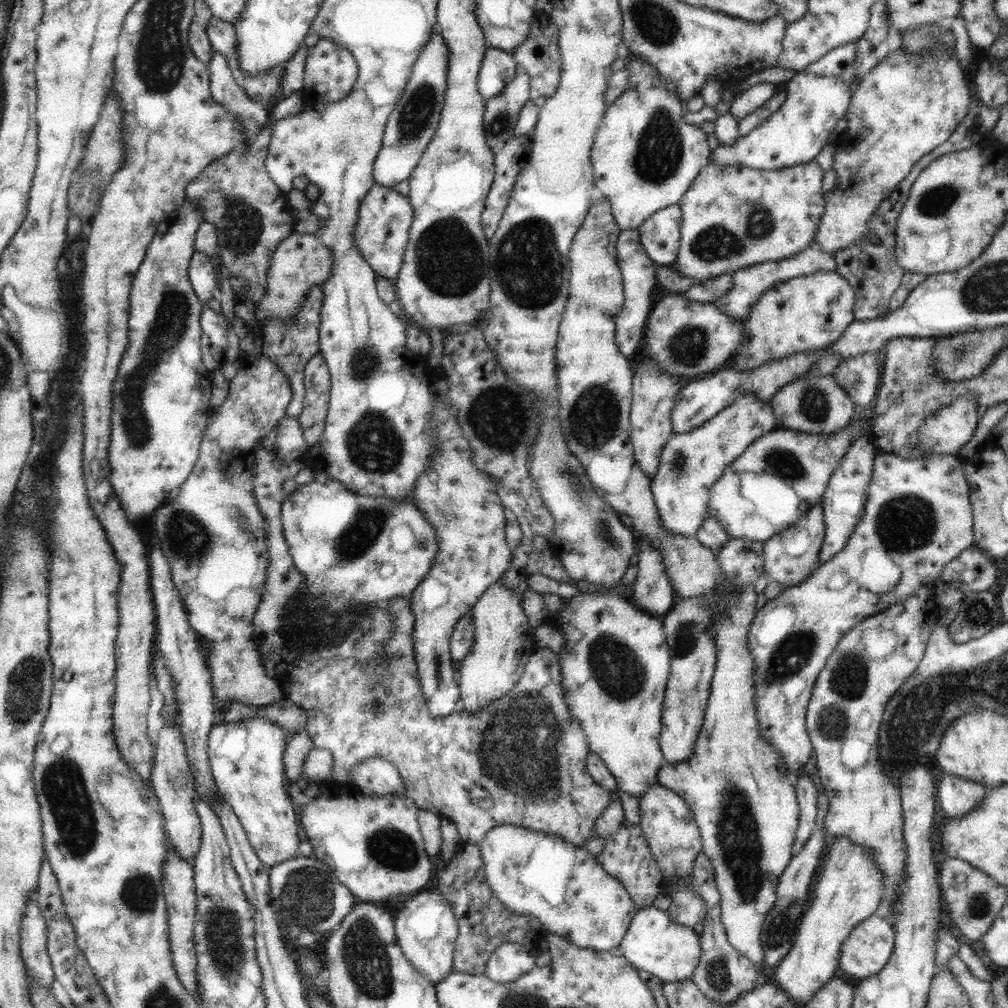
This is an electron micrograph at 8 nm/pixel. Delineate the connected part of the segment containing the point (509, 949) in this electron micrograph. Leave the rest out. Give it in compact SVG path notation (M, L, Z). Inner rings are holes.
M503 942L496 947L488 959L485 975L494 982L507 983L526 974L537 958L528 953L527 946L520 943Z

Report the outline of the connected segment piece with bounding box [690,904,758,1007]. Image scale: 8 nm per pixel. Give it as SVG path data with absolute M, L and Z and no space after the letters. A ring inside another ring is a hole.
M717 904L707 911L708 914L702 922L704 930L699 933L702 956L690 979L705 994L706 998L711 998L719 1007L725 1007L729 1002L734 1002L741 992L752 990L758 986L756 985L758 972L756 972L753 962L740 954L727 939L724 926L720 922L720 905Z

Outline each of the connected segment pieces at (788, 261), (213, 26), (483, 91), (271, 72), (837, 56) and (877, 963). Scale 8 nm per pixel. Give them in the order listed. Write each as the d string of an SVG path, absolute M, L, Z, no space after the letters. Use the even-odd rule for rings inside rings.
M812 242L808 248L788 258L758 263L757 265L748 266L732 273L732 288L730 288L726 294L723 294L718 301L714 301L714 306L716 306L722 314L726 314L726 316L730 316L730 318L744 320L750 315L750 309L752 309L756 301L758 301L758 297L760 297L765 290L770 290L777 282L786 282L791 278L806 276L812 273L832 272L835 268L836 261L834 257L822 251L821 248L819 248L819 244Z
M212 15L206 26L206 34L213 50L225 56L233 68L238 67L237 40L235 40L237 34L235 34L234 25Z
M488 46L482 59L477 87L482 99L487 101L501 93L503 86L517 73L512 53Z
M279 64L269 68L264 74L255 74L255 76L244 74L239 82L254 101L272 107L282 99L281 90L279 90L282 75L283 64Z
M856 42L843 45L827 52L822 58L809 64L805 70L818 76L839 77L846 66L852 66L855 61Z
M880 914L866 918L854 927L843 940L841 953L838 959L838 973L848 974L864 979L881 971L893 953L895 943L895 930L889 921L884 920Z

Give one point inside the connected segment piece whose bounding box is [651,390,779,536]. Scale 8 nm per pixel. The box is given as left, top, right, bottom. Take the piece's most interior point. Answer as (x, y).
(688, 465)

